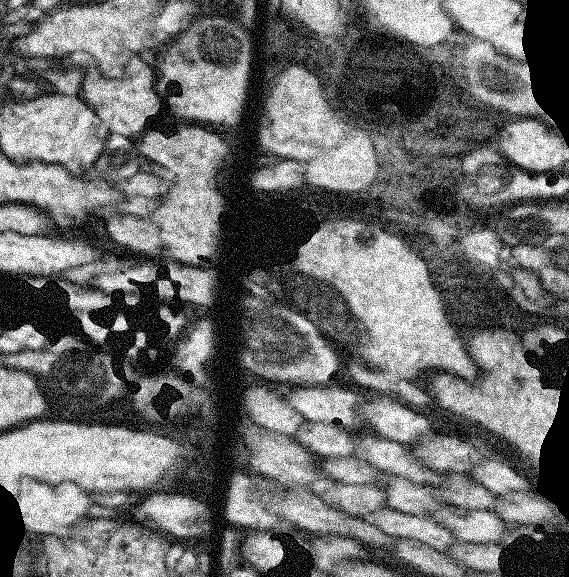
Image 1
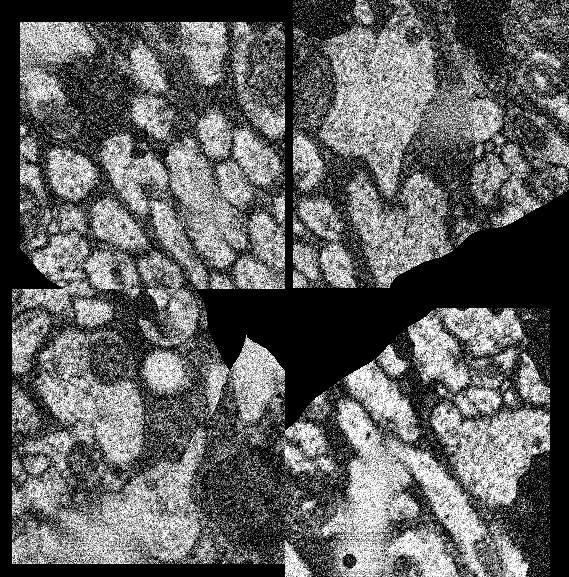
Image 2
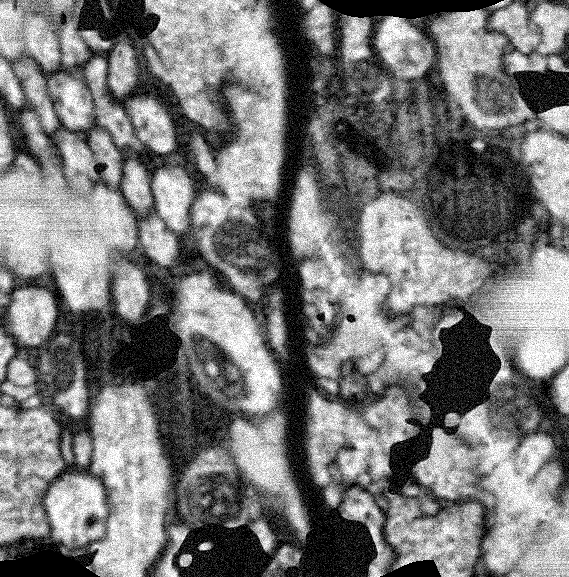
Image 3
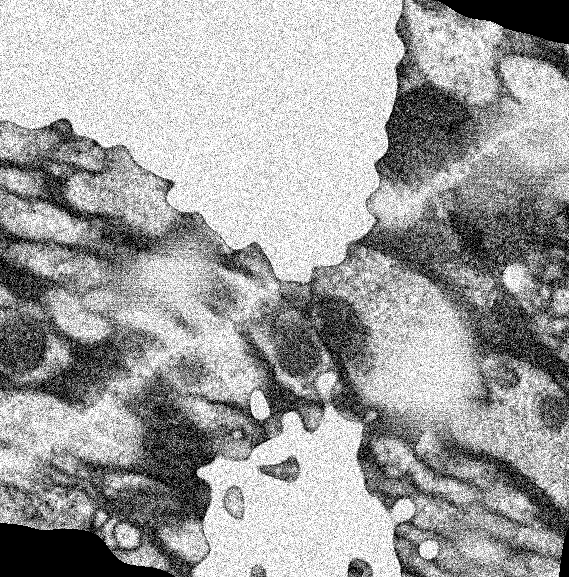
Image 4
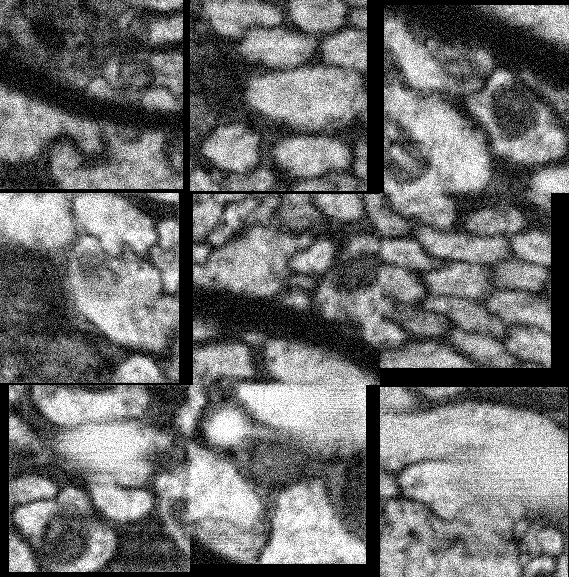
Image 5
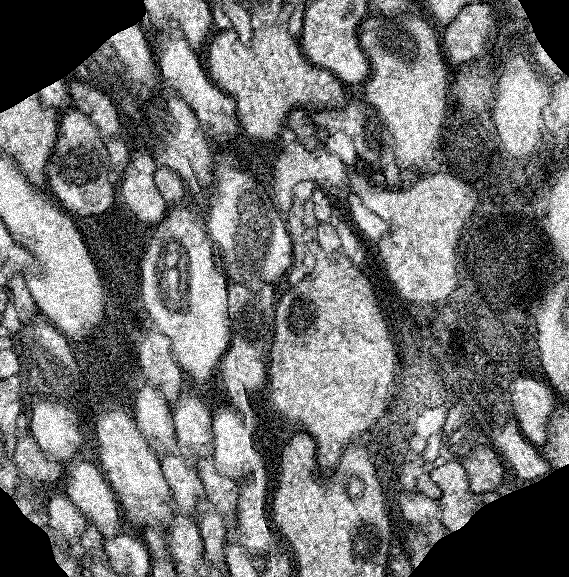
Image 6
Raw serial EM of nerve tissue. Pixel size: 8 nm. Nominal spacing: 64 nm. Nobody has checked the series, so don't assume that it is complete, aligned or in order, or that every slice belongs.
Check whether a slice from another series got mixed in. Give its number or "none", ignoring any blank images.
none

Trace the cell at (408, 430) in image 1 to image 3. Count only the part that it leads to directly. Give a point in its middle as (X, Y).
(154, 128)

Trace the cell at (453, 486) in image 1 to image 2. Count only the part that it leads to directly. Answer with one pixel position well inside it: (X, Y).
(304, 257)

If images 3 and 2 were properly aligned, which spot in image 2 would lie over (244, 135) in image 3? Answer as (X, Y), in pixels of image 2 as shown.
(367, 144)

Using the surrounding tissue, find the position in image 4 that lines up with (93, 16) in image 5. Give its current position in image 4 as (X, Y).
(509, 226)

